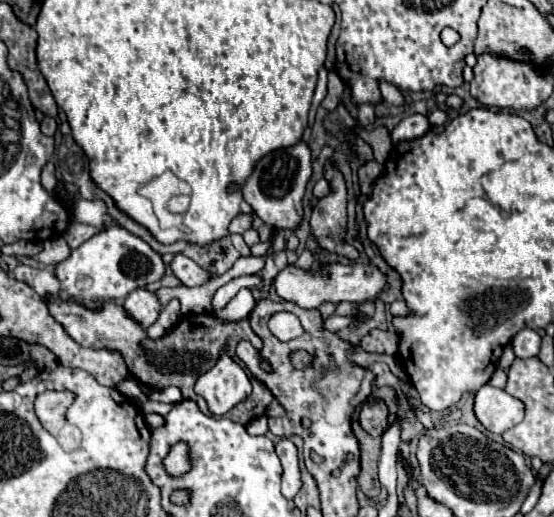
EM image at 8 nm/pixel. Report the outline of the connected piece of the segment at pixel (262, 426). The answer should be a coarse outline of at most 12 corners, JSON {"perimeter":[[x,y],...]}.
{"perimeter":[[258,417],[247,425],[252,436],[268,432],[267,417]]}

